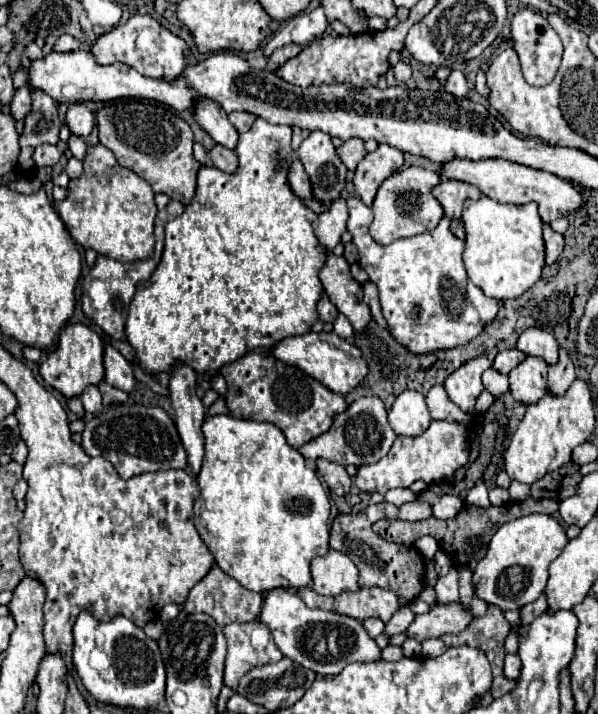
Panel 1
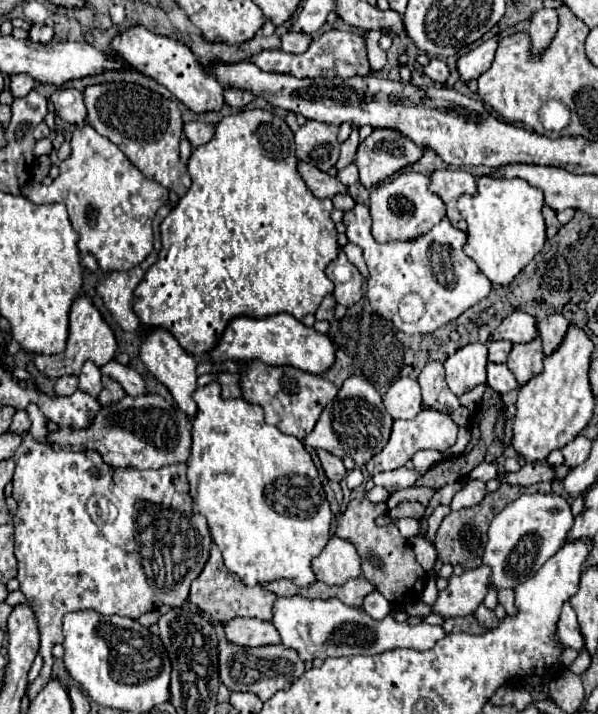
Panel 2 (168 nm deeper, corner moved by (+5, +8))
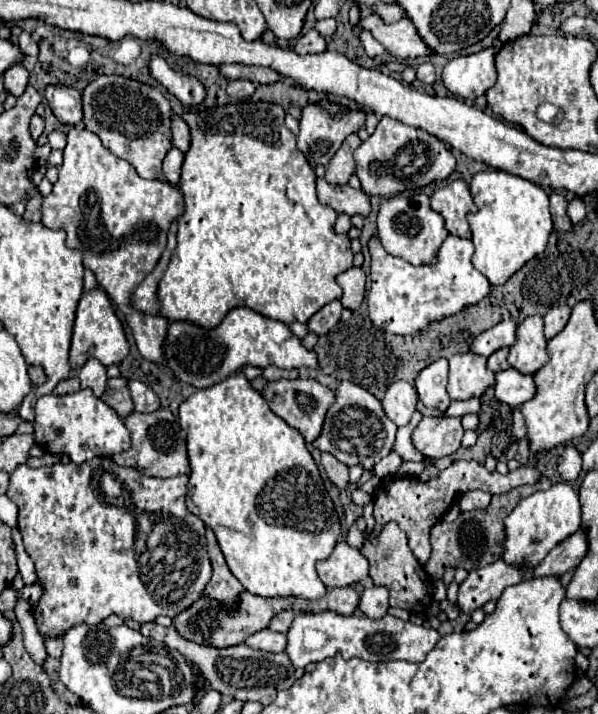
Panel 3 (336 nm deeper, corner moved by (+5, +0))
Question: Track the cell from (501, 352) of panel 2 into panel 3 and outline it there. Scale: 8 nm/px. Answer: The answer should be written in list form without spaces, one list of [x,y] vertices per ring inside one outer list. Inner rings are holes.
[[[501,347],[499,351],[495,351],[495,353],[489,357],[487,367],[489,367],[491,371],[495,371],[495,373],[509,369],[511,365],[509,365],[509,361],[507,361],[507,355],[509,355],[509,349],[507,349],[507,347]]]

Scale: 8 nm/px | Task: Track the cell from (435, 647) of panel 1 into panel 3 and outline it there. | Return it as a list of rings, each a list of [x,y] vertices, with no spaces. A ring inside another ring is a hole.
[[[321,611],[321,613],[307,613],[295,617],[289,633],[289,645],[287,655],[293,663],[293,667],[307,667],[309,663],[323,661],[327,657],[333,657],[335,653],[341,653],[345,659],[361,657],[365,661],[423,661],[427,653],[437,645],[439,633],[435,629],[427,629],[423,625],[415,625],[409,621],[403,621],[393,615],[385,615],[381,619],[369,619],[365,615],[339,615],[333,611]]]

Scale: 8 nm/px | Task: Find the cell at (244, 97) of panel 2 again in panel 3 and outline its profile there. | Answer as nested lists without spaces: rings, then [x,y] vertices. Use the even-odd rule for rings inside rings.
[[[229,81],[227,85],[227,93],[231,97],[231,101],[241,101],[251,97],[255,91],[255,85],[251,81]]]

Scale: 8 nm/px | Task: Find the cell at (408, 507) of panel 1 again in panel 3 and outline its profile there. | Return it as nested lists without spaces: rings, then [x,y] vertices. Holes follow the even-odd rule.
[[[455,461],[455,463],[451,463],[451,467],[443,469],[435,479],[429,479],[429,481],[421,481],[417,477],[401,477],[401,475],[383,479],[373,495],[375,527],[371,529],[371,535],[375,535],[375,531],[381,531],[383,525],[387,525],[389,521],[395,521],[407,533],[409,547],[411,547],[415,559],[421,565],[425,565],[425,561],[429,559],[429,553],[431,553],[429,531],[449,511],[449,507],[459,499],[459,495],[463,495],[471,489],[481,489],[491,495],[499,495],[499,493],[507,493],[519,485],[533,485],[535,481],[539,481],[539,477],[541,477],[541,473],[531,465],[523,465],[517,471],[509,471],[505,475],[501,475],[499,471],[493,471],[493,473],[487,471],[485,465],[475,463],[475,461]]]

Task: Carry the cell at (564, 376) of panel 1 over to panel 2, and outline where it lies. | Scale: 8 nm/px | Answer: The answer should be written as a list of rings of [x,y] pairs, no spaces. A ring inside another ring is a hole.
[[[549,315],[545,321],[539,321],[539,335],[543,339],[543,351],[545,355],[551,355],[551,351],[555,351],[555,347],[559,347],[559,343],[563,343],[565,335],[567,335],[567,327],[569,323],[565,321],[563,315]]]

